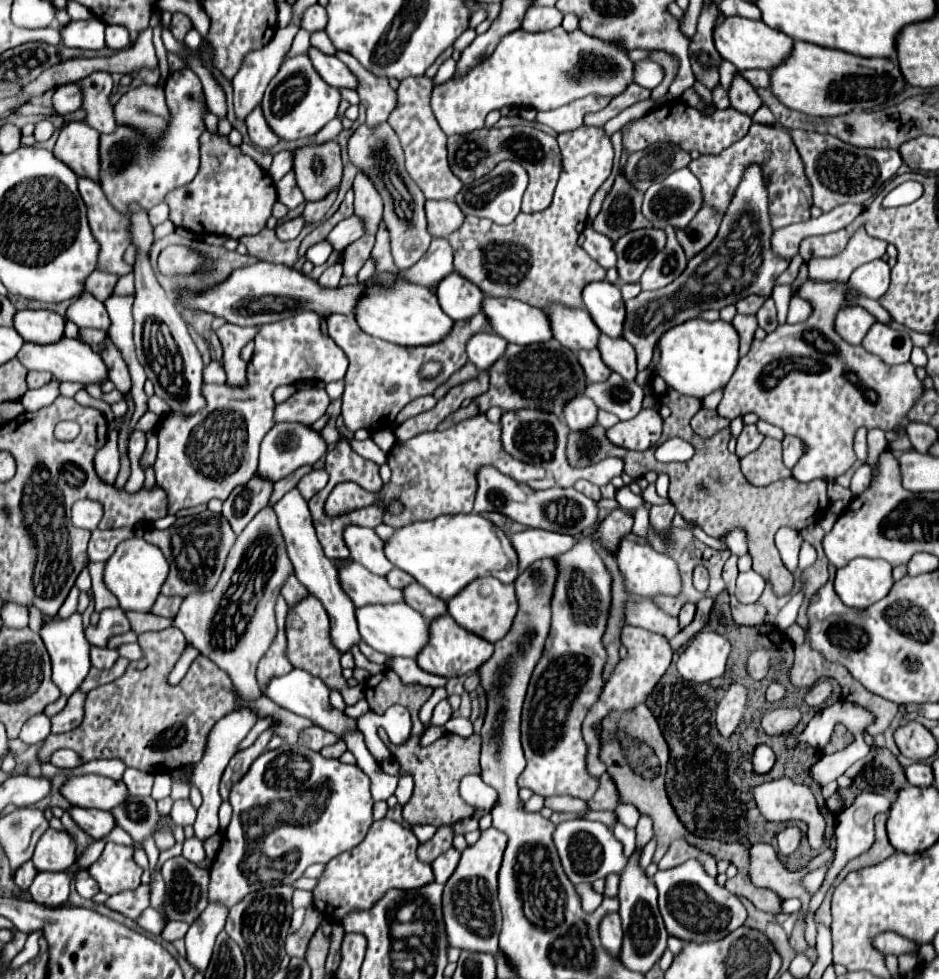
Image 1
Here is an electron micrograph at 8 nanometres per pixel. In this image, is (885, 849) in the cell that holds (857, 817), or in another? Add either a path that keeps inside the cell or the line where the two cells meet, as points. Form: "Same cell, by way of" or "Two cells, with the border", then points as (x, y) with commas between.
Two cells, with the border (837, 877), (850, 861), (853, 861), (856, 857), (863, 855), (872, 848), (874, 841), (876, 841), (875, 816), (878, 813), (888, 813)

